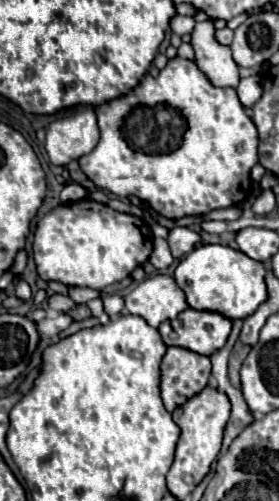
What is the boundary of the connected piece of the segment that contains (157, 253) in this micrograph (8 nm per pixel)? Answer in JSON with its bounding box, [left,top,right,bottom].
[148,239,174,269]

